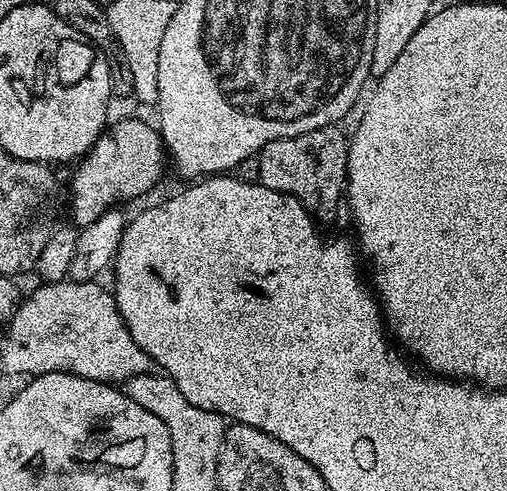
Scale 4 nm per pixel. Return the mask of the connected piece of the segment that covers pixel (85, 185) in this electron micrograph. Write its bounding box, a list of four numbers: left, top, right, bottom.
[69,120,167,226]

